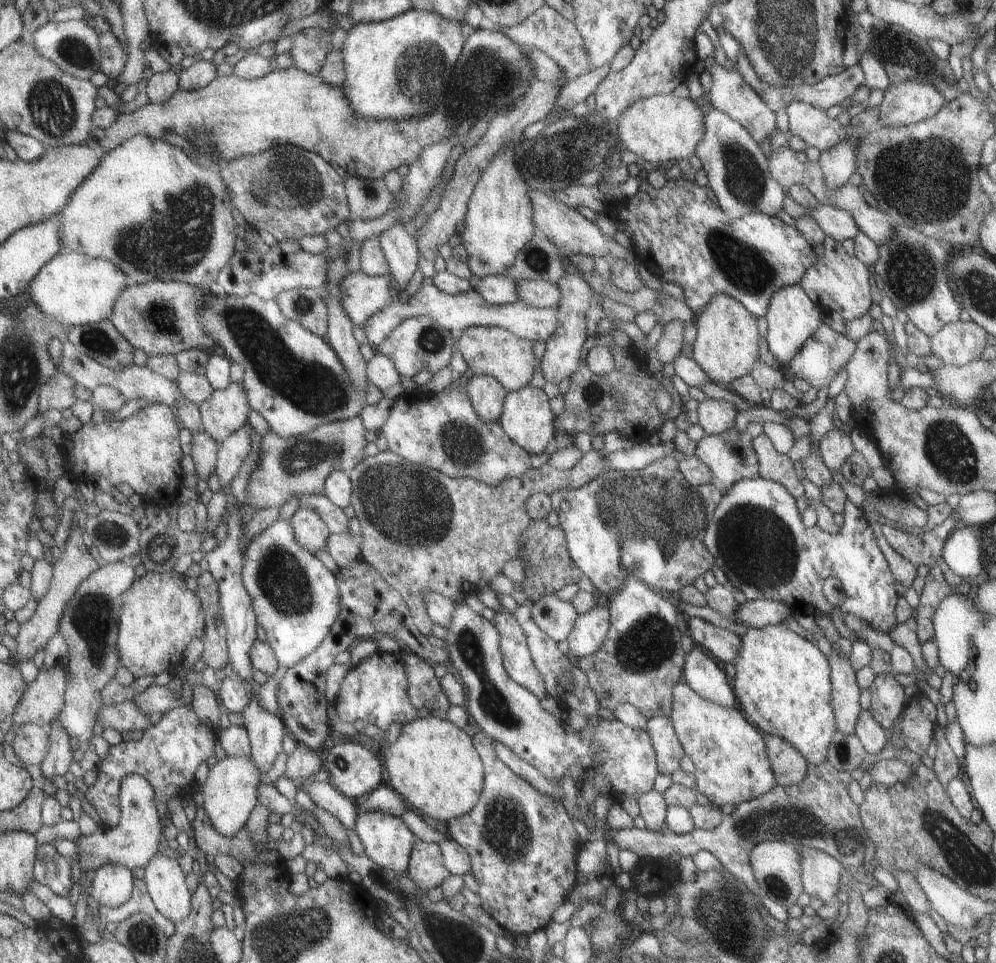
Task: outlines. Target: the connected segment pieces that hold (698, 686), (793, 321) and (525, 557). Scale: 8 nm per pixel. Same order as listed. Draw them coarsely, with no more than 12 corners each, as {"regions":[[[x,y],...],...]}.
{"regions":[[[697,646],[681,680],[705,700],[735,706],[721,664]],[[798,284],[768,300],[767,350],[785,366],[822,325]],[[545,519],[531,521],[519,542],[531,605],[582,572],[564,534]]]}

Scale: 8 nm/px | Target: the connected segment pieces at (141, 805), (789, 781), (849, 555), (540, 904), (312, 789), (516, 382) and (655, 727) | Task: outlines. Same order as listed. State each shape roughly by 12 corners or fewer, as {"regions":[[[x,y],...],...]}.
{"regions":[[[123,779],[119,824],[76,839],[78,862],[145,868],[157,855],[163,820],[155,787]],[[762,737],[774,784],[799,784],[805,759],[785,740]],[[769,479],[720,496],[703,544],[747,599],[881,634],[895,579],[863,510],[806,528]],[[473,738],[485,786],[447,822],[481,907],[511,932],[575,901],[582,847],[563,800]],[[302,779],[301,790],[316,806],[354,830],[357,801],[331,781]],[[498,326],[462,331],[474,375],[525,387],[537,360],[529,339]],[[651,717],[644,731],[657,772],[675,774],[684,752],[669,717]]]}

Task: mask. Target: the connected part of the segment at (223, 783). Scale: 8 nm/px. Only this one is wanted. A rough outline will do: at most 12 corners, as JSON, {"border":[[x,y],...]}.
{"border":[[252,756],[209,769],[203,808],[214,827],[245,827],[265,780]]}

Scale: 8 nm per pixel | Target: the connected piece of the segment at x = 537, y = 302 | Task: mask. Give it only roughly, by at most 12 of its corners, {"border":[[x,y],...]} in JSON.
{"border":[[519,279],[518,300],[535,308],[556,308],[560,290],[546,280]]}

